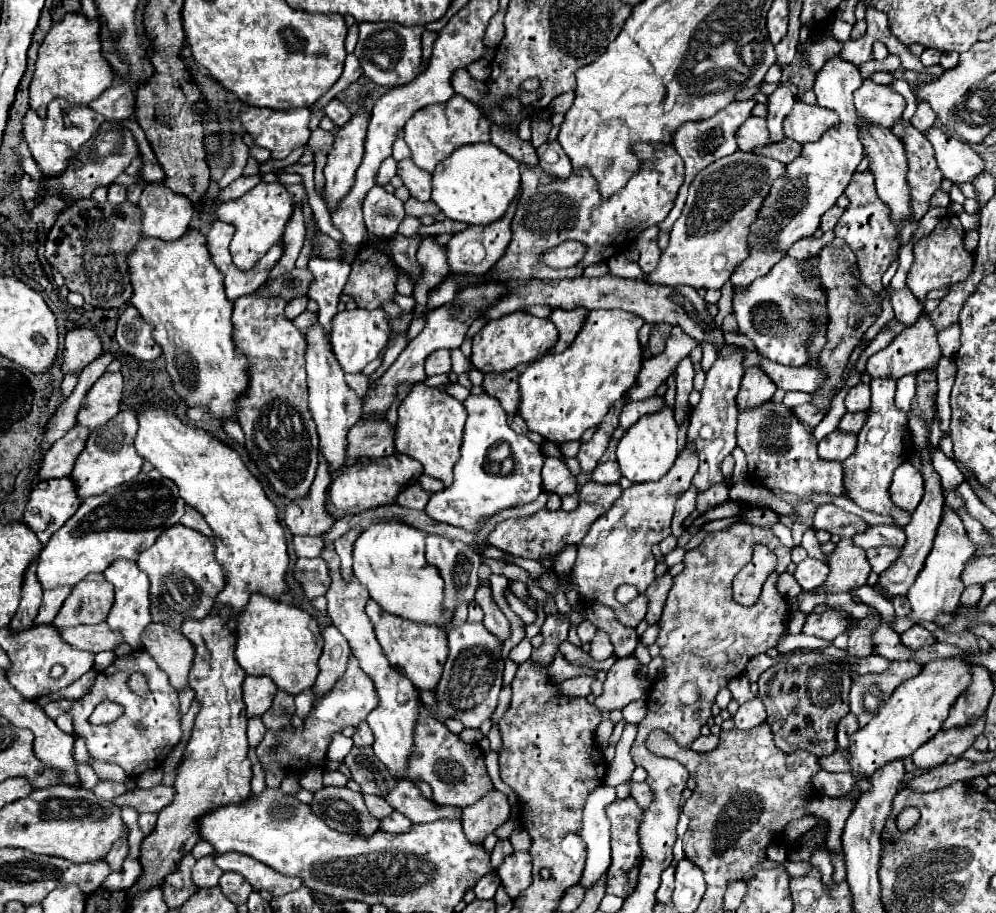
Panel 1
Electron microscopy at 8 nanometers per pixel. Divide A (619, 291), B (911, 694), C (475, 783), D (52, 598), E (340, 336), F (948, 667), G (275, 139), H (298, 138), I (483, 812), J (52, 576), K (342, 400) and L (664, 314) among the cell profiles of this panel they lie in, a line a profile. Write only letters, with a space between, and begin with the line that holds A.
A L
B F
C
D
E
G H
I
J
K

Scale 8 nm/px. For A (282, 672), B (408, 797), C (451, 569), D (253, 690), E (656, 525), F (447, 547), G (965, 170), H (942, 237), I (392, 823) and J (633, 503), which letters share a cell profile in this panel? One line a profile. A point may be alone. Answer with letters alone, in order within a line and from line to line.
A
B
C F
D
E J
G
H
I

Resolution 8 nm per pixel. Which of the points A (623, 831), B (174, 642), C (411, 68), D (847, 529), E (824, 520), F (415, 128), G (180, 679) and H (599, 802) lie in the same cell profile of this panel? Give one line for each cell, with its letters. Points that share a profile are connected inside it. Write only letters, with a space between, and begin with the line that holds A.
A
B G
C
D E
F
H

